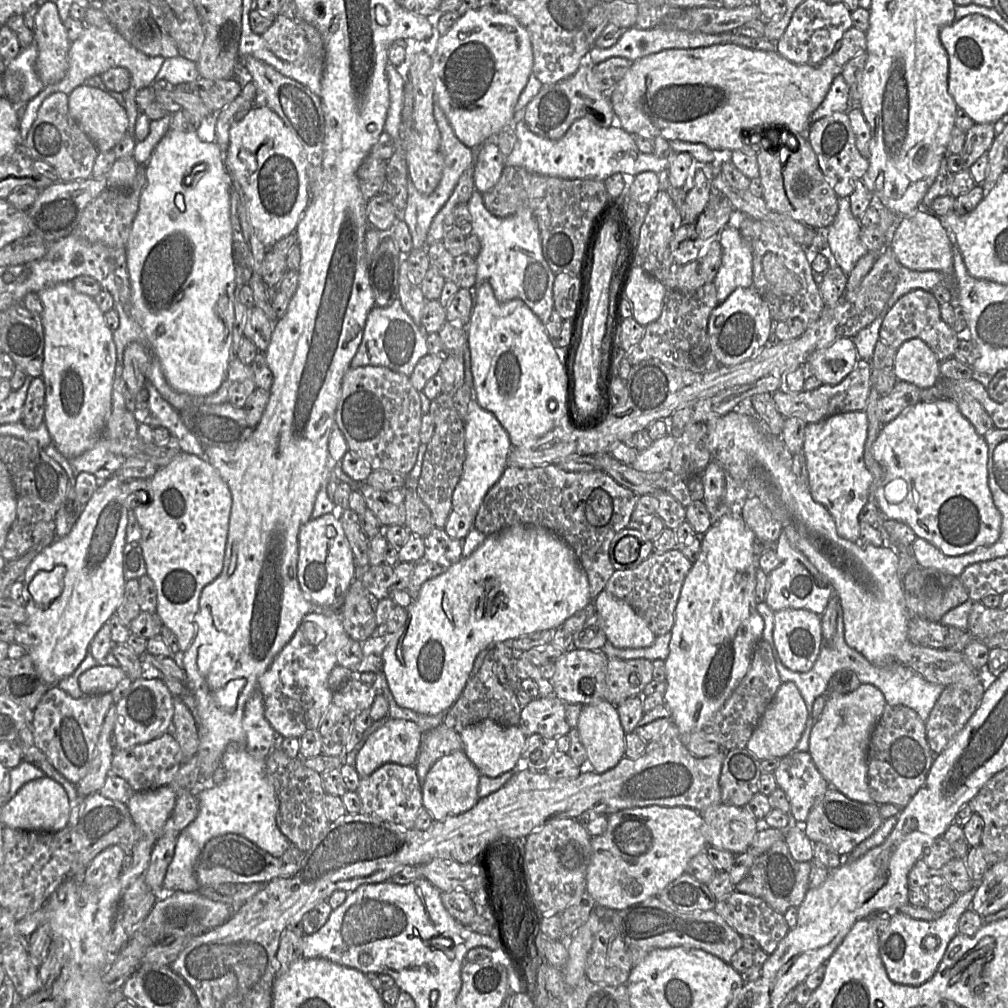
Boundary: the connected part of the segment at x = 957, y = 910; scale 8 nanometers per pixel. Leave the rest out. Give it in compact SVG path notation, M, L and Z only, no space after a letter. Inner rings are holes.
M975 887L957 896L956 901L948 907L938 919L924 921L914 919L900 912L891 915L887 929L879 937L879 953L890 980L896 984L920 986L930 980L936 973L947 946L958 934L958 921L972 903ZM926 939L933 940L934 947L927 950L924 946Z

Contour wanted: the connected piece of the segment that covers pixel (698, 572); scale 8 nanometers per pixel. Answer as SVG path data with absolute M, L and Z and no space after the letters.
M738 512L722 516L701 536L697 560L685 577L670 631L669 654L665 659L664 705L681 735L698 732L709 722L745 676L756 644L762 640L764 620L757 611L755 594L758 558L754 555L755 534Z

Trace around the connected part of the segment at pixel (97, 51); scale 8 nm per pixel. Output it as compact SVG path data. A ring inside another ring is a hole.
M107 19L107 22L102 26L85 25L83 33L79 38L71 43L68 53L68 70L65 77L51 85L45 86L41 92L33 99L23 104L23 111L21 104L15 106L19 118L19 140L17 144L25 144L28 132L33 125L38 110L43 101L52 93L61 92L69 95L76 87L83 85L84 82L95 75L101 75L105 71L123 67L131 73L130 87L123 92L125 100L125 109L128 117L129 134L135 136L135 125L141 111L136 103L137 92L143 88L152 86L156 81L156 76L160 71L166 58L162 56L149 56L132 46L125 38L115 29L115 27ZM25 107L29 107L25 113Z

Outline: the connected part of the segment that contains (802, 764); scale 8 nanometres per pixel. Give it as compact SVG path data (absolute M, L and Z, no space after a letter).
M796 750L784 756L773 774L790 802L791 823L803 825L817 800L831 787L808 751Z

